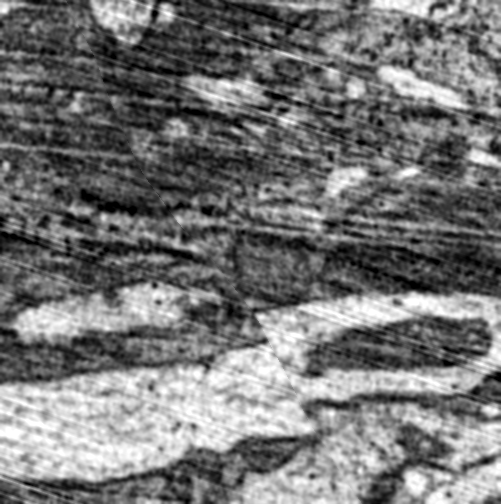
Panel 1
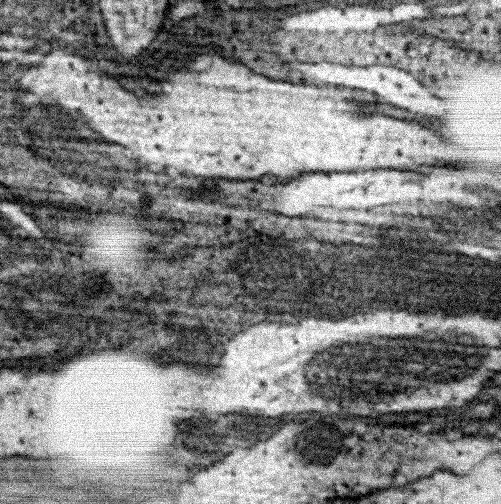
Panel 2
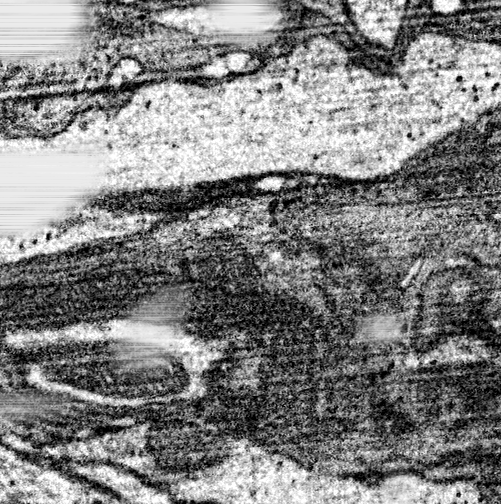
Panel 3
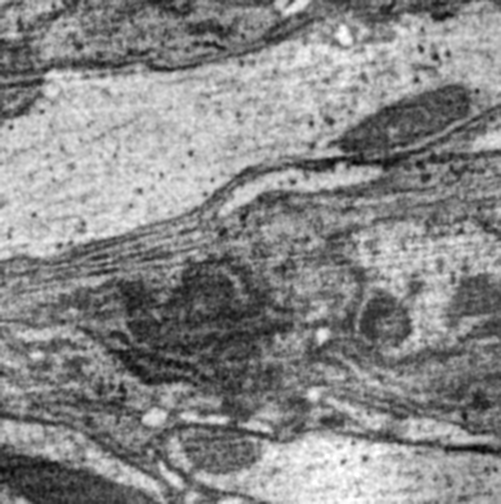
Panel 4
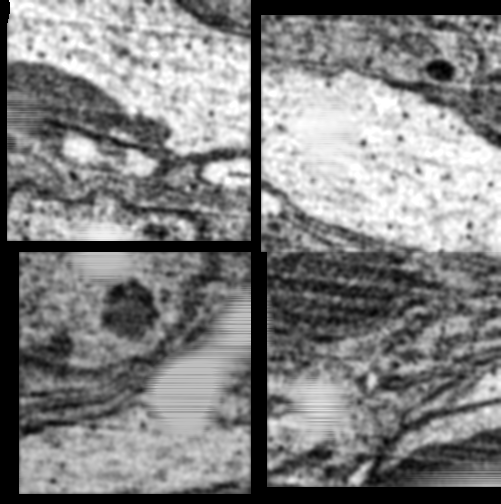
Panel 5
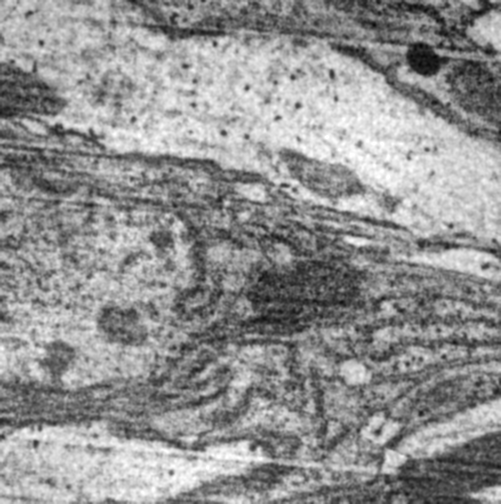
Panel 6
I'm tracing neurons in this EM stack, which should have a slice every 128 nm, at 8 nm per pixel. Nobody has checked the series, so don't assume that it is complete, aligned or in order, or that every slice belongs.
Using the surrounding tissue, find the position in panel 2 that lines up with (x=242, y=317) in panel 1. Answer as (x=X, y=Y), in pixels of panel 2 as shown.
(x=234, y=303)

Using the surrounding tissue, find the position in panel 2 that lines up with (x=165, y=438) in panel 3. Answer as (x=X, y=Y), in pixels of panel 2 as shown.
(x=324, y=439)

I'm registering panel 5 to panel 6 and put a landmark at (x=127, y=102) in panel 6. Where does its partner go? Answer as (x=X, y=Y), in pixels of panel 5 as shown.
(x=146, y=96)

